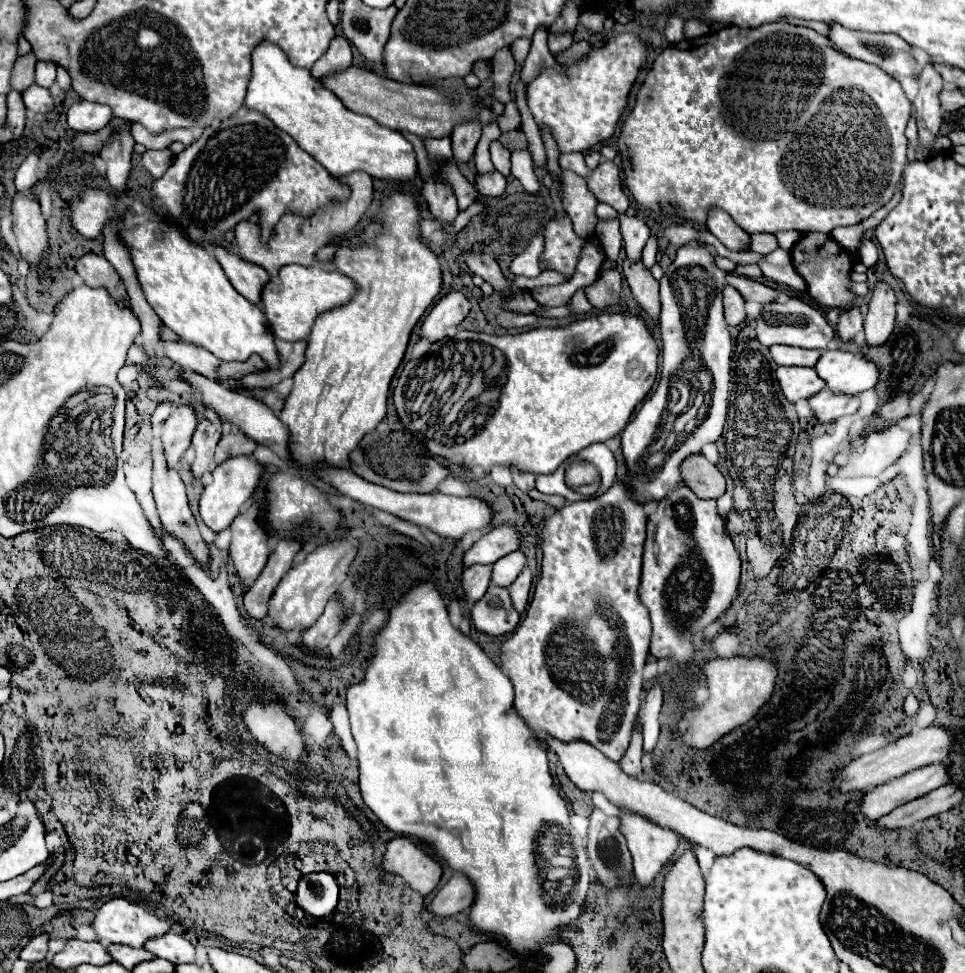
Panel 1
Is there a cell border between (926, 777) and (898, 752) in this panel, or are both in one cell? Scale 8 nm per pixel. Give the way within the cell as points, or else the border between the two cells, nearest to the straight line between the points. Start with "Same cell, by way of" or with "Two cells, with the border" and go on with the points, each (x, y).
Two cells, with the border (866, 791), (907, 775), (910, 771), (943, 762)

